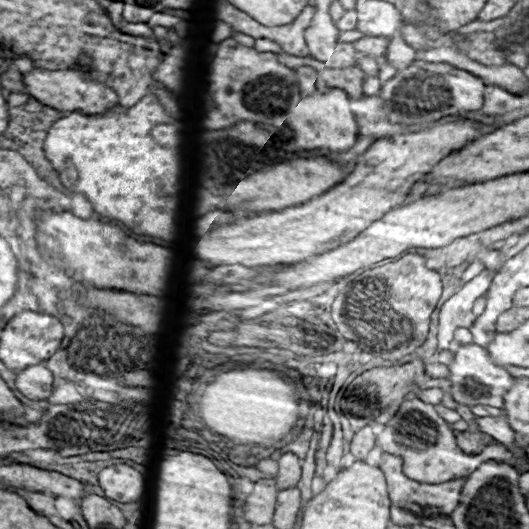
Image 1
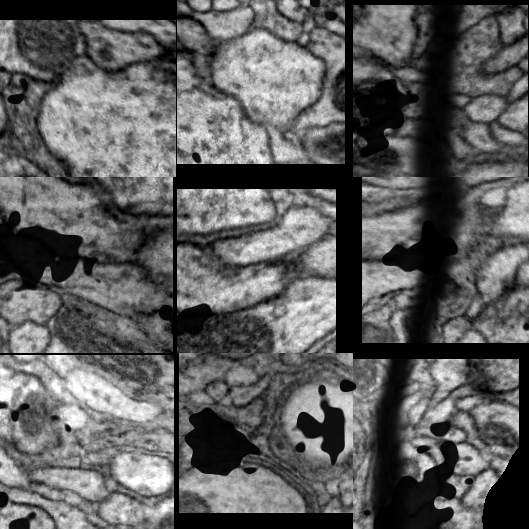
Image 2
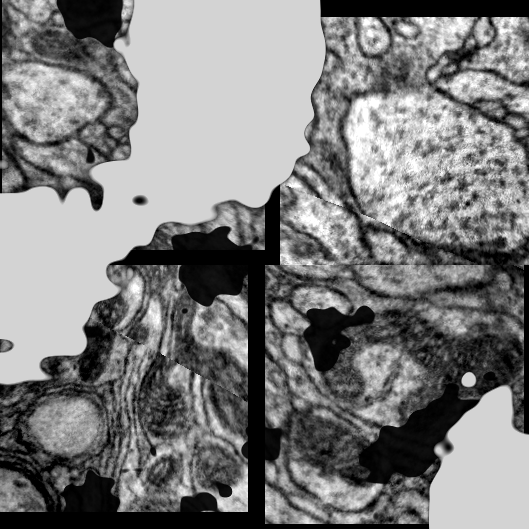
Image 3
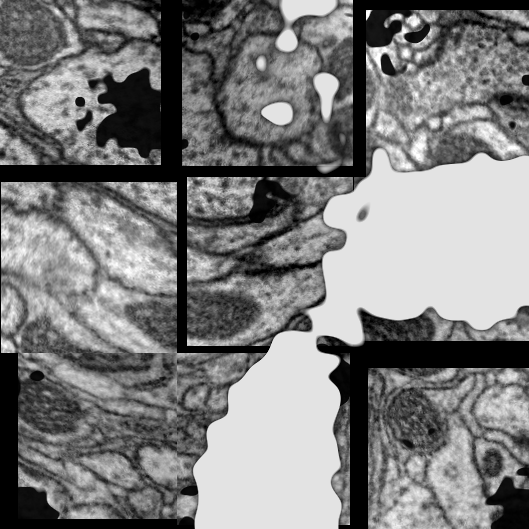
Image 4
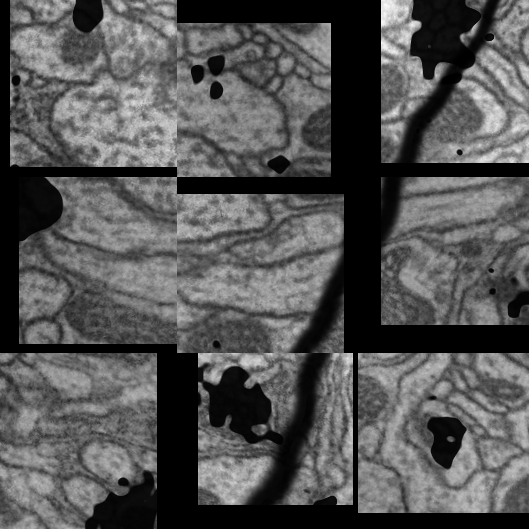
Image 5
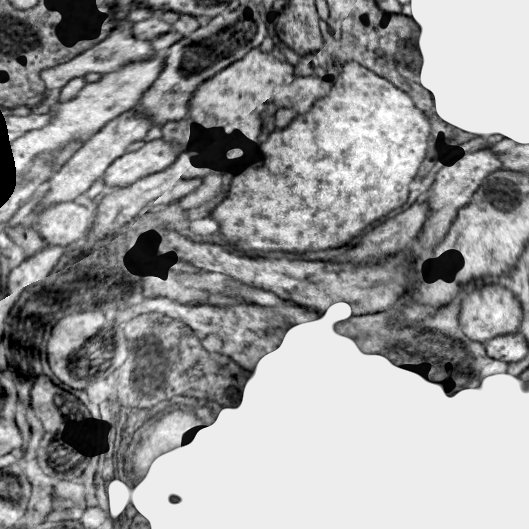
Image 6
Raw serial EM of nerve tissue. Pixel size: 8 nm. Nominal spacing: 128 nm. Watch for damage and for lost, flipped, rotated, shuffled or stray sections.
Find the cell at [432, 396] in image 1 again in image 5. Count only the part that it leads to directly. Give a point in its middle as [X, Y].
[494, 424]

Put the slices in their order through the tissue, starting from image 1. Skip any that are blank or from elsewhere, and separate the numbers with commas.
1, 5, 2, 4, 6, 3

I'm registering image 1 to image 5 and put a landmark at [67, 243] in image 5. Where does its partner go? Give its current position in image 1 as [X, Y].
[61, 276]

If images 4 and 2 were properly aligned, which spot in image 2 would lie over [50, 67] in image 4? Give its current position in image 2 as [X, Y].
[65, 72]

